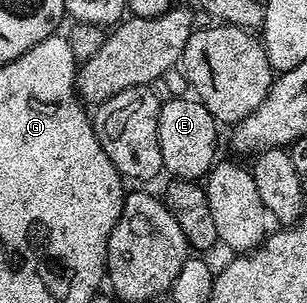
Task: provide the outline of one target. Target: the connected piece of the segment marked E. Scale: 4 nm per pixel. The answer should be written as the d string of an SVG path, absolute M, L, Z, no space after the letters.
M188 95L165 100L159 110L159 154L161 167L169 176L179 180L200 181L208 177L217 156L219 125L201 101Z

